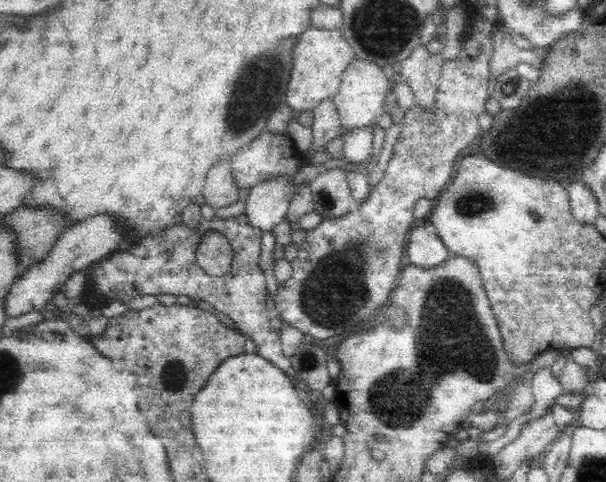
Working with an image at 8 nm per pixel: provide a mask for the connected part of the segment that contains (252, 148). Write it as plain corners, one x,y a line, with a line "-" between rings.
263,130
252,142
240,149
229,161
229,181
233,189
241,192
252,190
258,183
272,181
272,179
285,178
288,182
295,182
299,179
301,168
310,165
308,160
309,151
298,149
294,139
288,131
281,134
270,133

